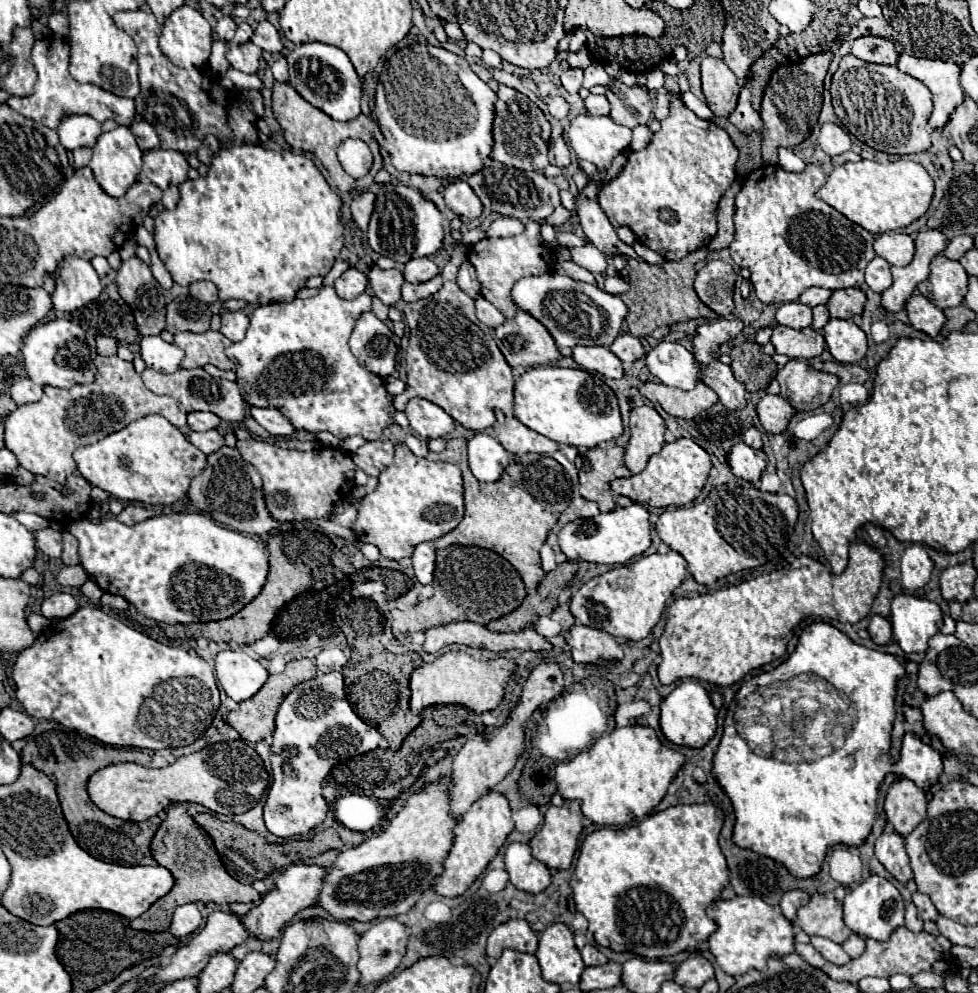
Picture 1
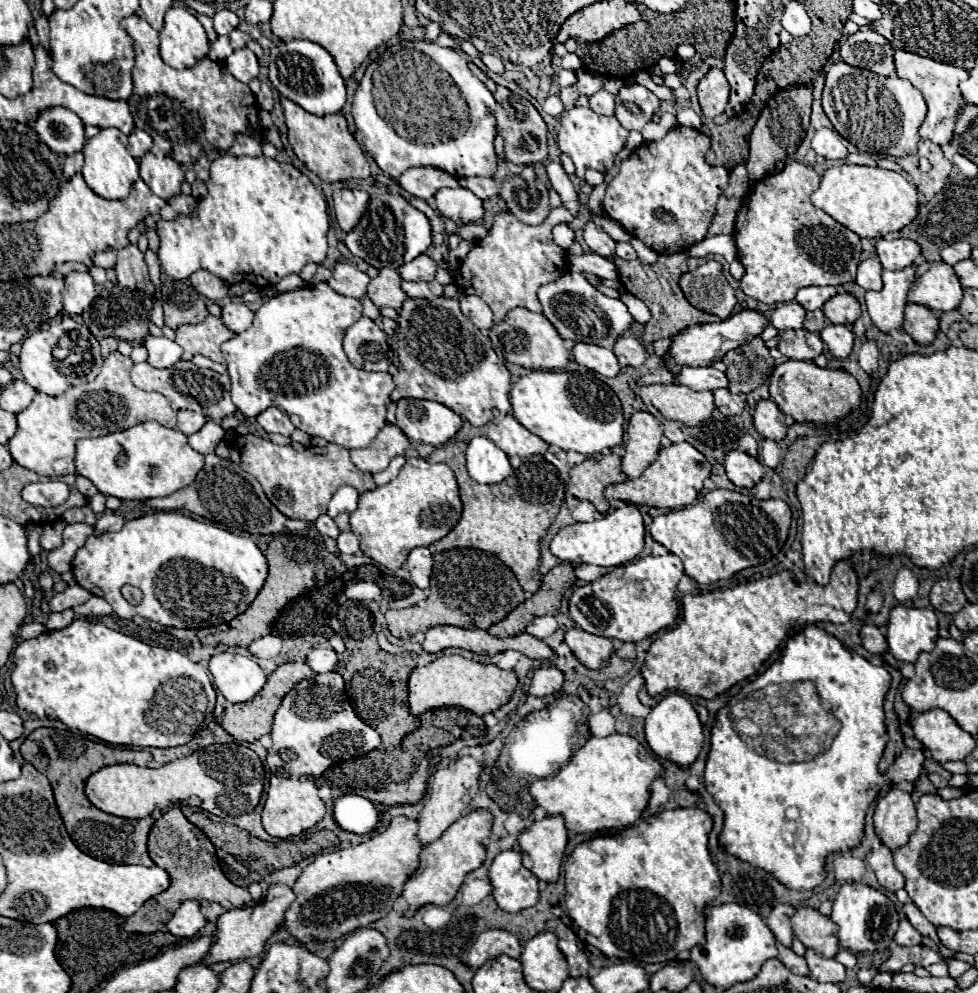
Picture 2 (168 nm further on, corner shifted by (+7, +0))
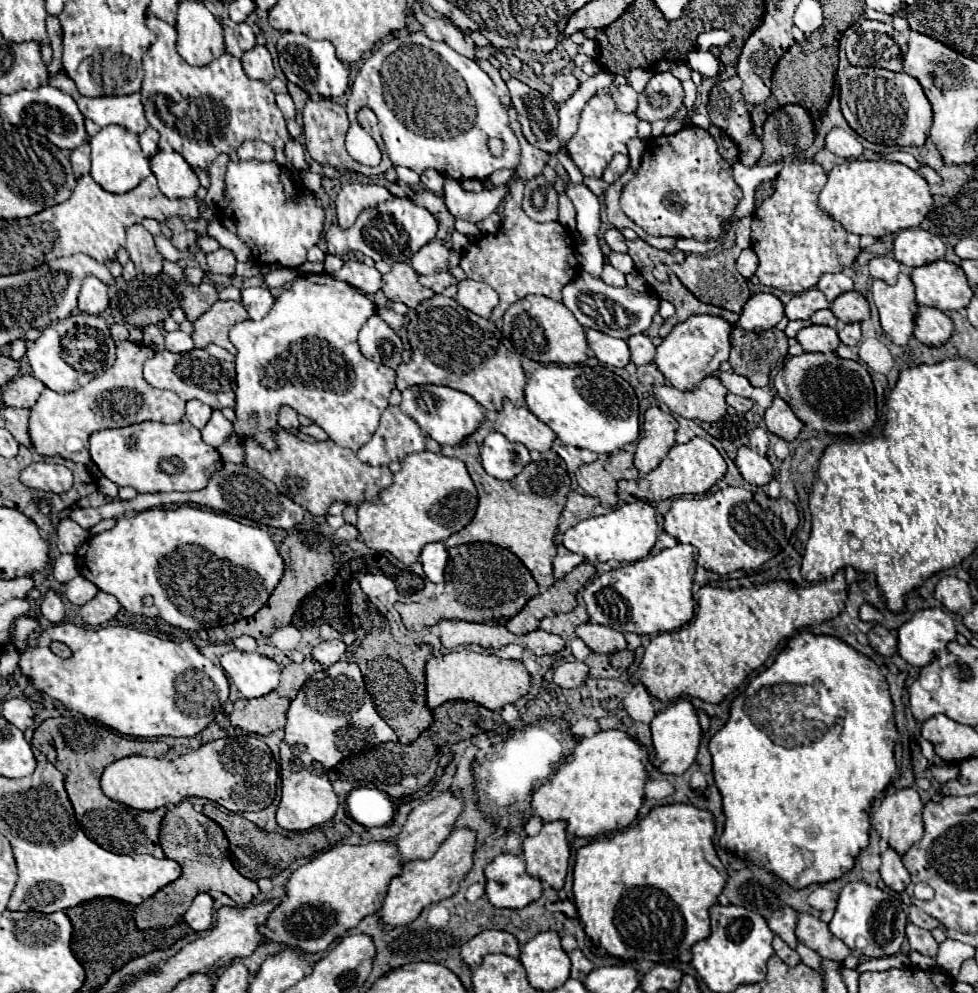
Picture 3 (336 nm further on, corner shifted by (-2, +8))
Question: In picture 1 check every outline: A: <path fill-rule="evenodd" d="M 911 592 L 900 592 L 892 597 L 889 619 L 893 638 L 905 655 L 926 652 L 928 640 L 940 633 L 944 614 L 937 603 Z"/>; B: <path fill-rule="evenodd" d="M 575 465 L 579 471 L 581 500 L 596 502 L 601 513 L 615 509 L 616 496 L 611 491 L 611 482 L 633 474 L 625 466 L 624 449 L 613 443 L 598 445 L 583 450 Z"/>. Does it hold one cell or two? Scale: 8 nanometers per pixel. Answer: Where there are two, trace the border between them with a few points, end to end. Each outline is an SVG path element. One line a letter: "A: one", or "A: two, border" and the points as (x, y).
A: one
B: one

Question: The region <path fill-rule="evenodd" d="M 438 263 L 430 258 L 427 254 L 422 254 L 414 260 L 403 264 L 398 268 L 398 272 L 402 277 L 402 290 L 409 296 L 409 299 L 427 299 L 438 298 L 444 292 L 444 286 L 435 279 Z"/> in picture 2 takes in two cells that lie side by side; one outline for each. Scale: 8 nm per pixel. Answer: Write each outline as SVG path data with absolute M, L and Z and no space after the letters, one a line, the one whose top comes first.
M427 254L403 264L398 272L403 281L431 281L435 279L438 263Z
M434 279L431 281L403 281L402 290L409 296L409 299L438 298L444 292L444 286Z

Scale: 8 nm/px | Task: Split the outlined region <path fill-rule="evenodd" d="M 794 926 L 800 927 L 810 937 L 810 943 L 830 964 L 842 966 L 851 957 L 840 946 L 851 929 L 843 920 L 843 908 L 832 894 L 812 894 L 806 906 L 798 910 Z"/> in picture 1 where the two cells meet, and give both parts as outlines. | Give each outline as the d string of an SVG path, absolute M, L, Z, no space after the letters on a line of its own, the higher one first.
M812 894L806 906L798 910L794 926L800 927L809 937L828 938L843 944L851 929L843 920L843 908L832 894Z
M819 936L810 937L810 943L813 948L816 948L817 952L821 953L821 956L825 957L830 964L836 964L842 966L847 964L851 957L844 952L844 948L829 940Z

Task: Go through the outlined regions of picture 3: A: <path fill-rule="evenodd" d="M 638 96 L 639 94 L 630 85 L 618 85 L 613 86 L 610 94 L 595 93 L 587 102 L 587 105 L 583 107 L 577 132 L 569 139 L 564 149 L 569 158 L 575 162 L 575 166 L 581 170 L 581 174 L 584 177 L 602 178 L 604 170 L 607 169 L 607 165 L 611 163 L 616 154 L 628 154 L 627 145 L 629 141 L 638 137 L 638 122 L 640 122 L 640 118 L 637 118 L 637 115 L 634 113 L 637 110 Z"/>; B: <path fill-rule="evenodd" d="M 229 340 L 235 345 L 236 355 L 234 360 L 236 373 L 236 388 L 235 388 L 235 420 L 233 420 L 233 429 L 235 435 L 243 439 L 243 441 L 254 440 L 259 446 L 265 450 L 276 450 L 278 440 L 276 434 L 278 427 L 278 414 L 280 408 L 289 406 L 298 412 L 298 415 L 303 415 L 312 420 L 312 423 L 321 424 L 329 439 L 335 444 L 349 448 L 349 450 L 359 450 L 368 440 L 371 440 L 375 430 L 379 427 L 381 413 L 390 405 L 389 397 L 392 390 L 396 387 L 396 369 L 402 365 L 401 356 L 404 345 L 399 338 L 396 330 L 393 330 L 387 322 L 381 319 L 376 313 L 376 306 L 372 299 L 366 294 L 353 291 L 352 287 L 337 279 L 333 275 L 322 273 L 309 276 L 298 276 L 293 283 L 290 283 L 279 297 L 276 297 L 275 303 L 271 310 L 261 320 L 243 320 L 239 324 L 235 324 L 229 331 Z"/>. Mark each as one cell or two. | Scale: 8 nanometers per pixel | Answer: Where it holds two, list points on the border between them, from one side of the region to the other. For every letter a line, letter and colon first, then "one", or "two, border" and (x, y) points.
A: two, border (612, 93), (611, 97), (614, 103), (623, 112), (633, 113)
B: two, border (375, 313), (358, 331), (357, 342), (359, 350), (368, 359), (395, 369)

